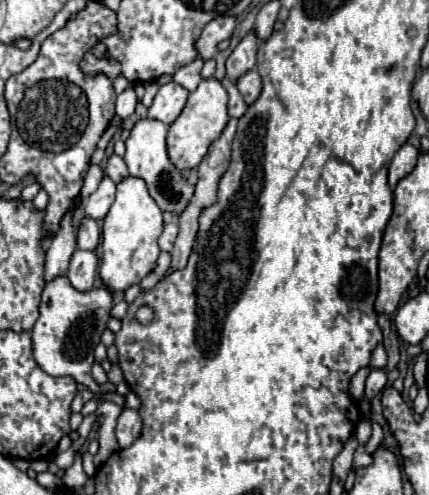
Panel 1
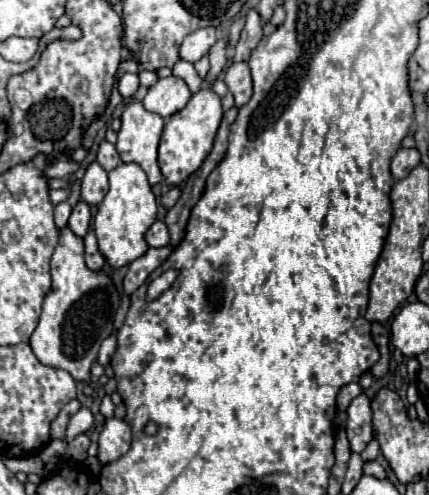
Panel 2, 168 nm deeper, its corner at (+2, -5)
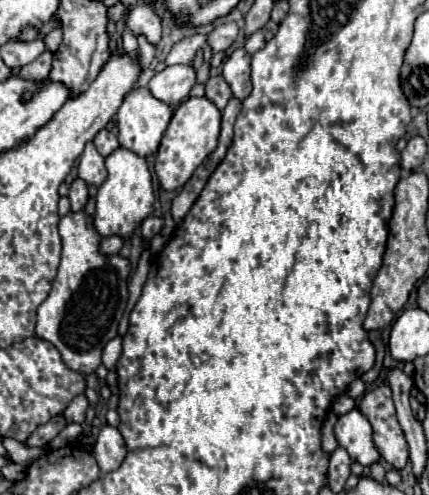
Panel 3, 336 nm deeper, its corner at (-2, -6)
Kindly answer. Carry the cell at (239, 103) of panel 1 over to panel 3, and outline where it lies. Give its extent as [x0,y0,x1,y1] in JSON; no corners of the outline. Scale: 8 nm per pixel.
[204,75,232,111]

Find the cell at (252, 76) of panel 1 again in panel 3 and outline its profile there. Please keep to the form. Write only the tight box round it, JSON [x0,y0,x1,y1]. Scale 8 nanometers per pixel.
[222,49,250,99]

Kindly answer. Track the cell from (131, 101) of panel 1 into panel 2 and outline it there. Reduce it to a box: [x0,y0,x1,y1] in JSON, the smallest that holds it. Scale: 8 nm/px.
[118,74,138,98]

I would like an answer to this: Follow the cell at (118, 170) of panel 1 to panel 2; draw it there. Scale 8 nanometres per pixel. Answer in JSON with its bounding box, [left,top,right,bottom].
[98,142,120,172]

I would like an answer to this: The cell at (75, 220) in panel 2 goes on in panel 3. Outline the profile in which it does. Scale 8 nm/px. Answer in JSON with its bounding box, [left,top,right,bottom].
[68,177,88,211]

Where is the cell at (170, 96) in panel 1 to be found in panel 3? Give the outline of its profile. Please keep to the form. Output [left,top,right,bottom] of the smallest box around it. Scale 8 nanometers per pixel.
[148,65,196,107]

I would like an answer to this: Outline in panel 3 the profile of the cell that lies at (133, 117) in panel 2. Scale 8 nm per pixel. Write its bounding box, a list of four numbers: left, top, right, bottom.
[118,87,172,155]

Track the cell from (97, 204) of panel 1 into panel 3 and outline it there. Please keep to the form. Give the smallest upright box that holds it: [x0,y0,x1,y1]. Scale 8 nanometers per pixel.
[78,143,106,187]

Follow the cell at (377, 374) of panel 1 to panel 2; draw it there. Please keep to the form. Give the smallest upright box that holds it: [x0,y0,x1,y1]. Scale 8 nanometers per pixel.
[346,392,374,452]

